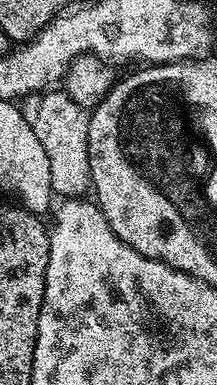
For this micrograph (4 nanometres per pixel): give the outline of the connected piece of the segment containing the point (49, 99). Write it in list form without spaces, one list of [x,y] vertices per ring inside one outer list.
[[[64,90],[47,91],[38,106],[35,116],[32,116],[32,127],[35,136],[41,141],[42,148],[45,149],[46,156],[49,157],[50,163],[50,180],[51,188],[55,195],[69,198],[81,197],[91,189],[91,178],[89,176],[89,111],[80,106],[74,99]]]

